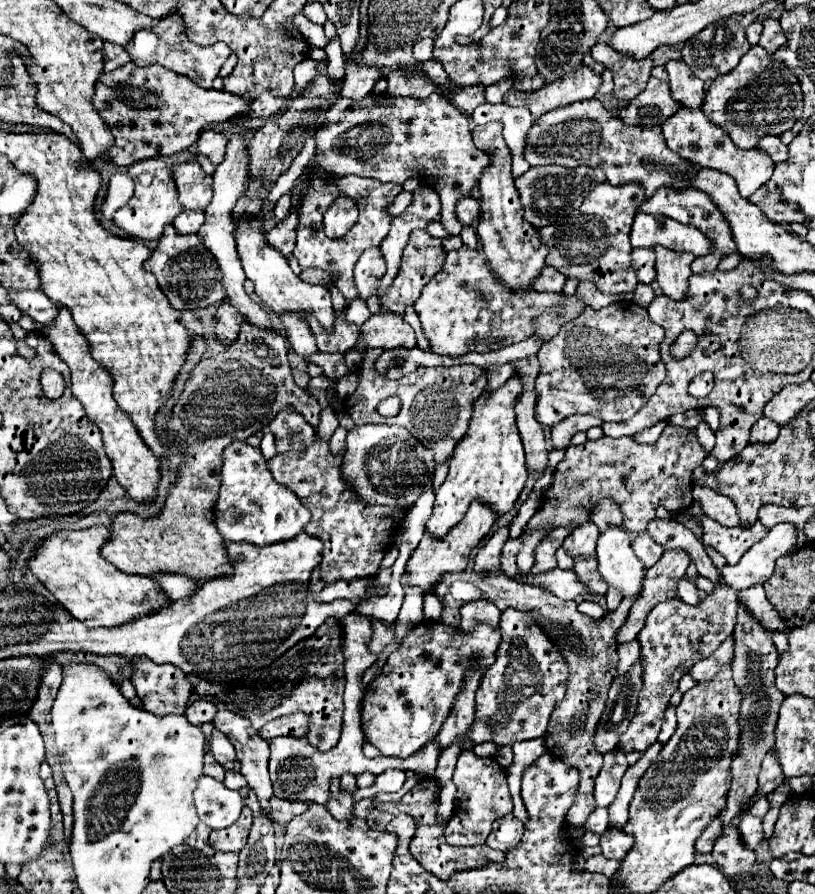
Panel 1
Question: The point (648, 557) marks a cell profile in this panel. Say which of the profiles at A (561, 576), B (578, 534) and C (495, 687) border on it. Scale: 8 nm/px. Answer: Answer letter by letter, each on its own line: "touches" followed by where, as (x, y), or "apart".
A: apart
B: apart
C: apart

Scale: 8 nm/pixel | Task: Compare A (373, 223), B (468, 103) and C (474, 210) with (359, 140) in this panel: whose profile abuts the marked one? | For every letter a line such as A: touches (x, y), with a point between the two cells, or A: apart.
A: touches (370, 177)
B: touches (455, 105)
C: touches (457, 206)

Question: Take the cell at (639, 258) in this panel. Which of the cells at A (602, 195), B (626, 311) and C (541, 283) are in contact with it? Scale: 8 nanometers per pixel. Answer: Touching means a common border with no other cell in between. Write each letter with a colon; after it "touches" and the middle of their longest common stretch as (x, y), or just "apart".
A: touches (633, 267)
B: apart
C: apart

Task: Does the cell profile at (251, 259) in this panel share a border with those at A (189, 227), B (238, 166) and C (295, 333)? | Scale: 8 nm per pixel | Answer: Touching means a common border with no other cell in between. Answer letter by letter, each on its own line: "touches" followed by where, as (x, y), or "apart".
A: apart
B: touches (237, 252)
C: touches (292, 313)

